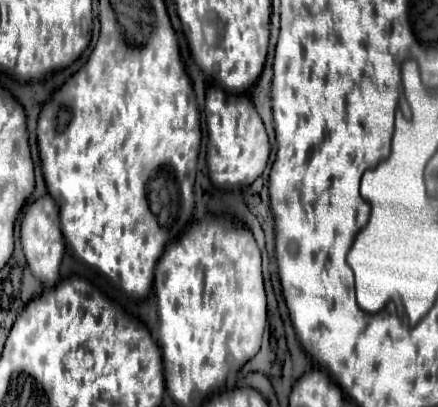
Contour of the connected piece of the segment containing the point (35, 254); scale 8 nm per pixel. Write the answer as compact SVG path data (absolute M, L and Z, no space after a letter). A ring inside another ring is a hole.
M44 195L36 199L24 213L22 223L20 223L20 239L22 247L26 253L28 267L32 269L34 277L44 283L46 289L54 287L58 281L58 271L60 271L60 261L64 255L64 237L60 231L60 213L50 195Z

